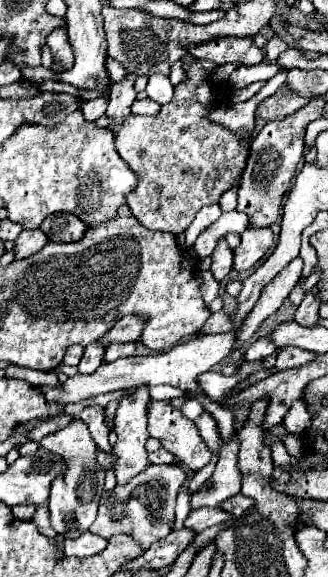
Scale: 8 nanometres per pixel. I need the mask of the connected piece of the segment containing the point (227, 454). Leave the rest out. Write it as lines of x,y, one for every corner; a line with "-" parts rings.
235,431
229,443
223,443
215,473
211,477
211,487
205,491
197,491
191,495
191,507
219,507
225,499
237,495
241,491
239,467
235,465
235,457
239,457
239,435

